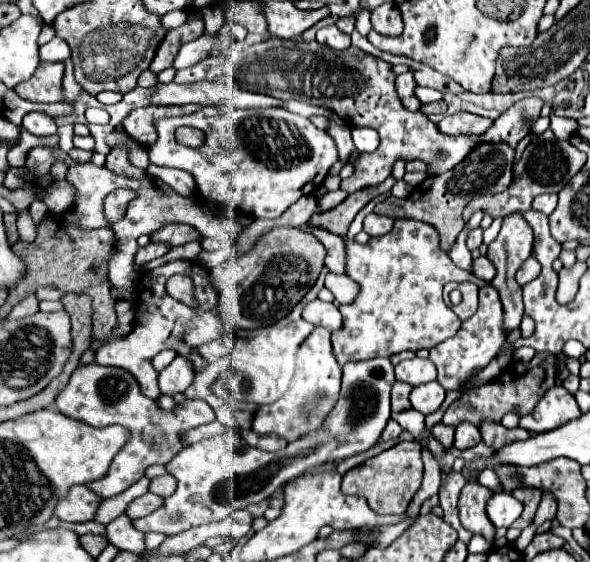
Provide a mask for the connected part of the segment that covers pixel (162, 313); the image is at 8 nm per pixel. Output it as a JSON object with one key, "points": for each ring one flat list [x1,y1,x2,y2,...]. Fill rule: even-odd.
{"points":[[176,260,176,262,168,262,160,268,154,268,150,272,150,276,142,276,138,282,138,308,136,308,136,324,132,328,132,332,116,342,110,342,106,346,102,346,96,352,96,364,100,366,116,366,116,368,124,368,126,372,130,372,136,382,140,384,140,390,144,392,144,396,148,398,158,398,158,374,154,372,150,360,162,352,162,350,174,350,176,354,188,358,194,366,194,372,202,372,206,368,206,360,198,354,198,348,206,342,214,342,224,334,224,324,220,320,220,312,218,312,218,292,212,286,210,280,210,272,208,268,202,266,194,266,188,260],[174,274,186,274,192,278,194,288,196,288,196,300,200,302,200,308,194,310,178,300,174,300,172,296,166,294,166,280]]}

